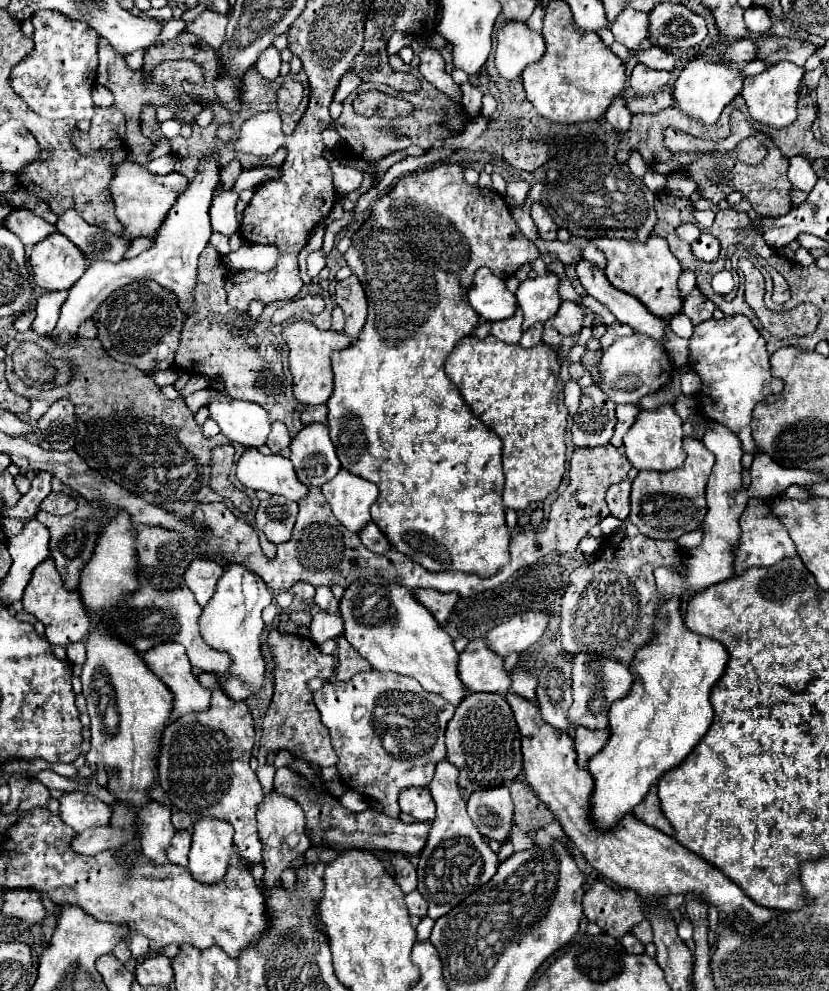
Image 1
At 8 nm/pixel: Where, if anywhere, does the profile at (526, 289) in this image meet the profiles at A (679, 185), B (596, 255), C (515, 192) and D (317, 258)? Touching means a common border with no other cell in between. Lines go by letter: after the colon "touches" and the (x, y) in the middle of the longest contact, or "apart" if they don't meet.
A: apart
B: apart
C: apart
D: apart

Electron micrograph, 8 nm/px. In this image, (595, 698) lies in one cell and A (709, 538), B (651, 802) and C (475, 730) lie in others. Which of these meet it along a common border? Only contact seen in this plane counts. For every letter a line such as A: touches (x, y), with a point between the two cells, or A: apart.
A: touches (623, 697)
B: apart
C: apart

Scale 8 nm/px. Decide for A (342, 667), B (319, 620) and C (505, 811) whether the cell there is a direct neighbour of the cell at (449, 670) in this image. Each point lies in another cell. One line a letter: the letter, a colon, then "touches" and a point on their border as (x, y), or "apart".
A: touches (357, 651)
B: touches (343, 621)
C: apart

